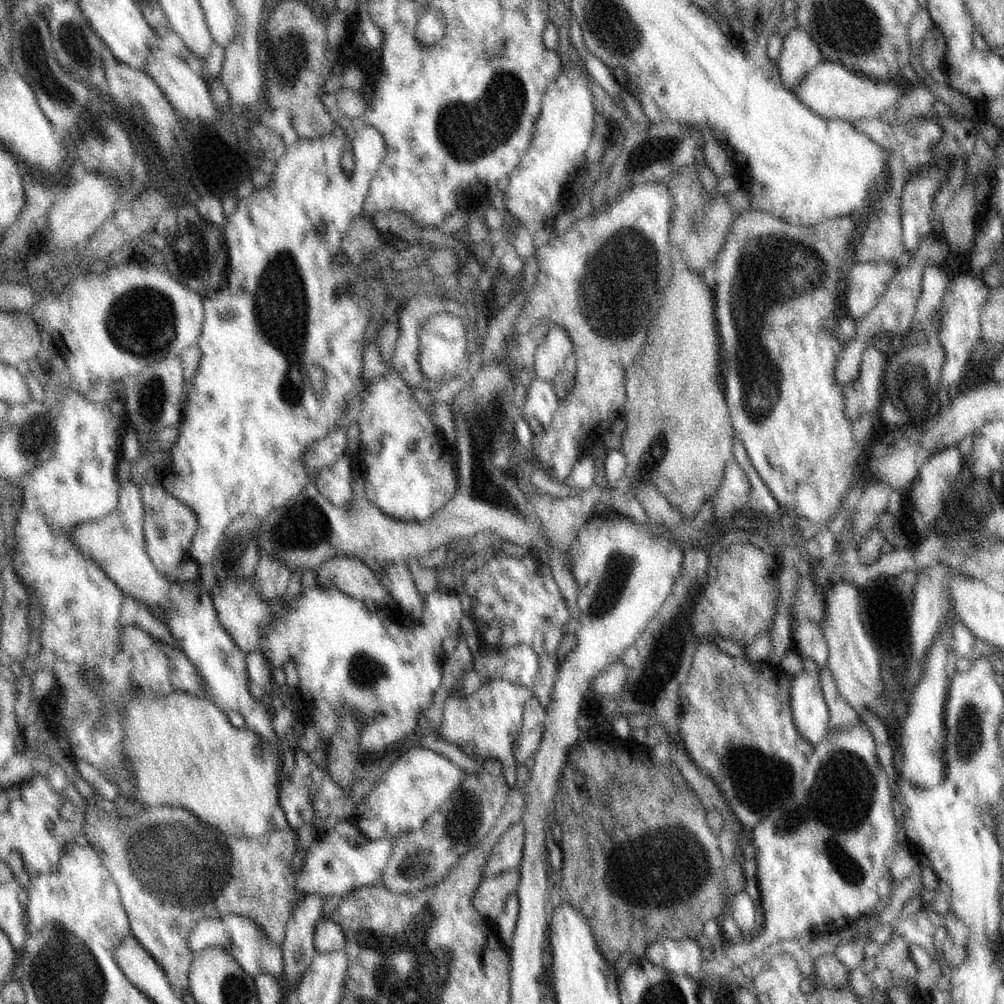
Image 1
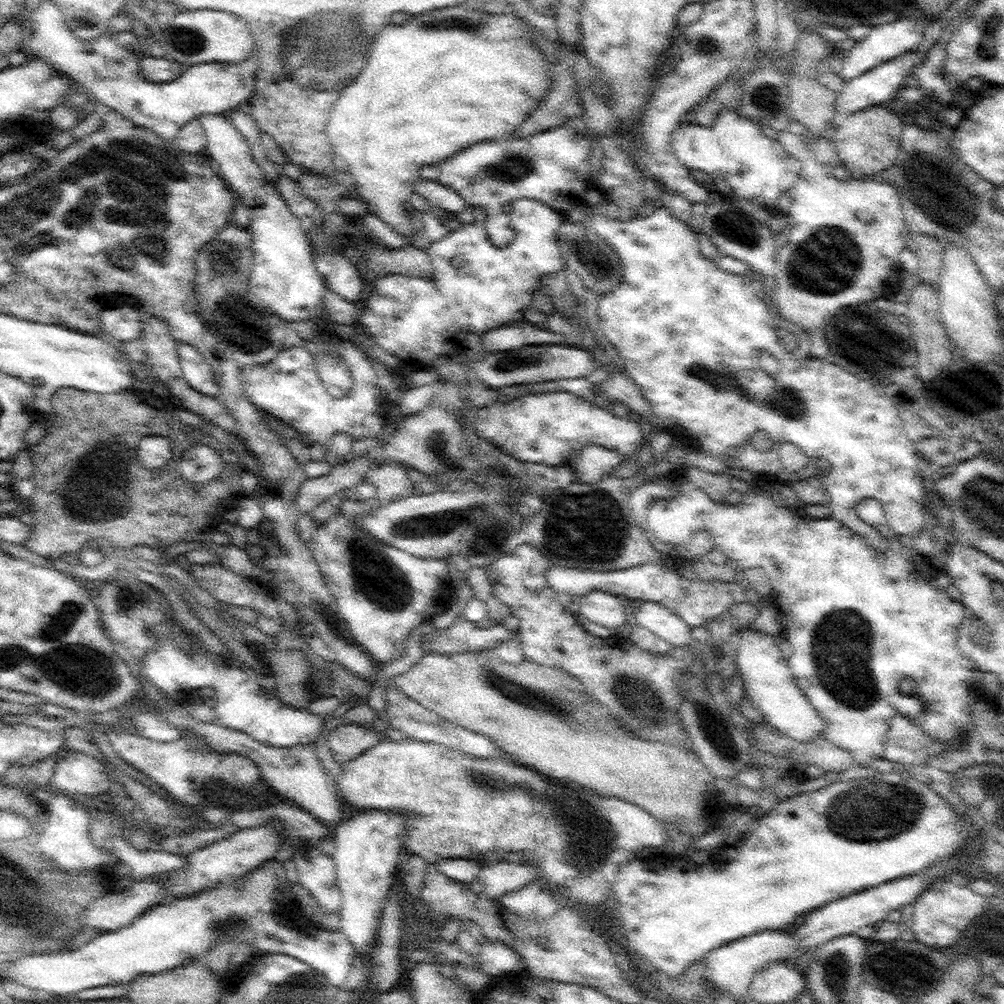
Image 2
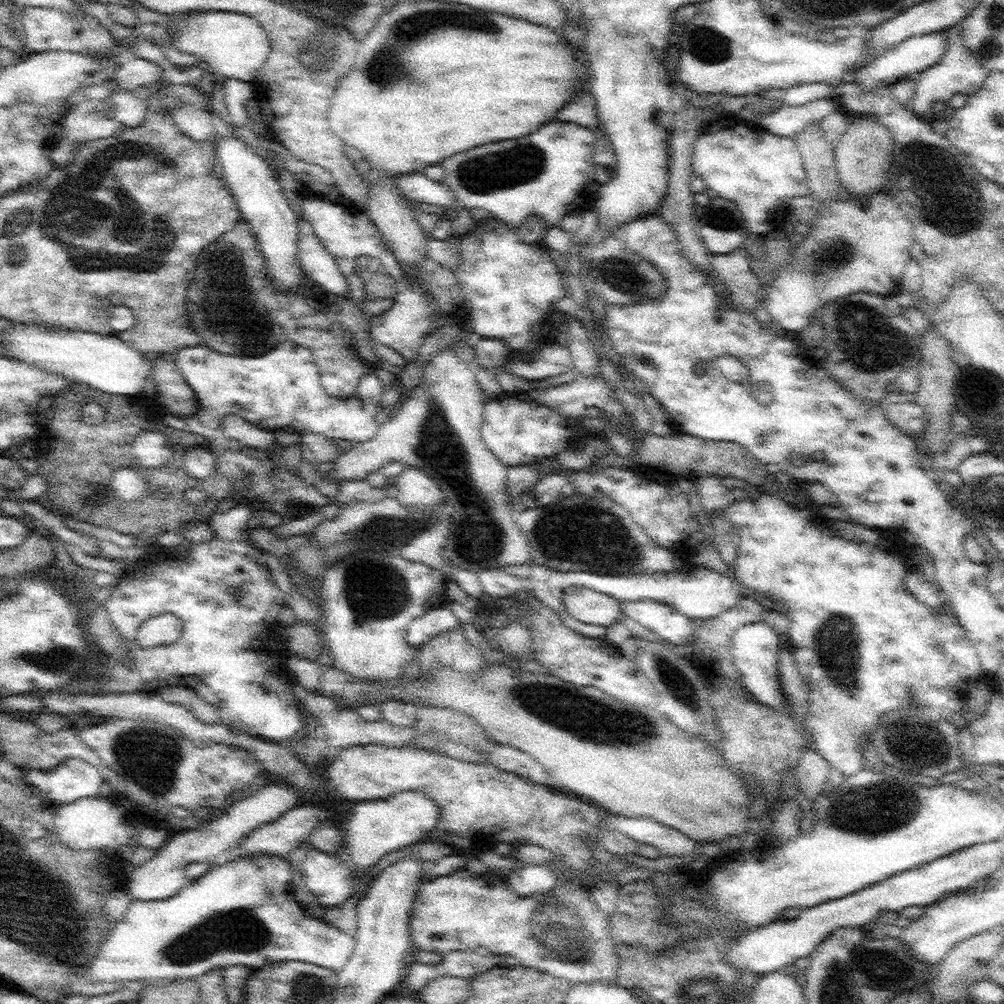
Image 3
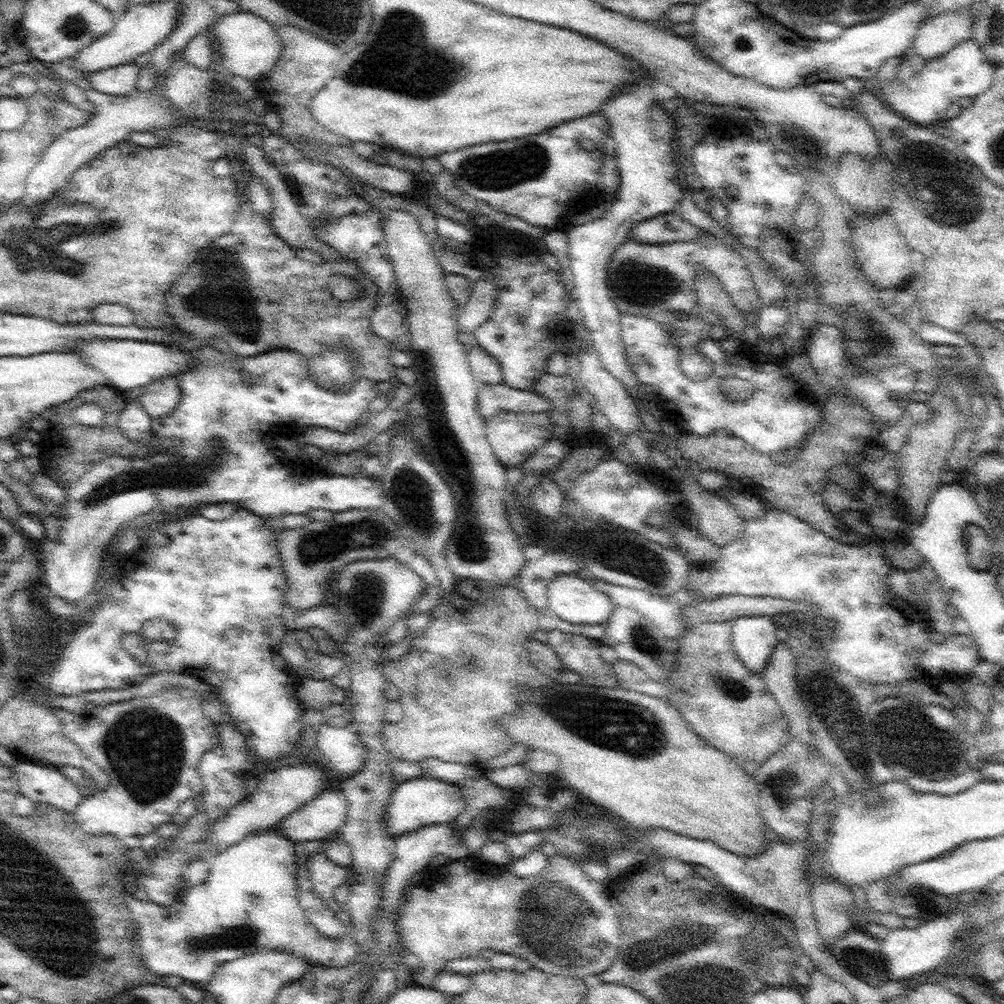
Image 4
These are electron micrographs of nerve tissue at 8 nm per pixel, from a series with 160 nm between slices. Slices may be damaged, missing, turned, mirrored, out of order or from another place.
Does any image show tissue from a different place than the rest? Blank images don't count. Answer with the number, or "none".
none

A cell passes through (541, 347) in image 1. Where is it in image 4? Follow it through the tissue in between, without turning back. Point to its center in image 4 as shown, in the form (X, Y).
(573, 600)

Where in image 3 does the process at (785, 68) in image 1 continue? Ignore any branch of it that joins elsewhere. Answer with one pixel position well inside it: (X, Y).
(778, 995)

